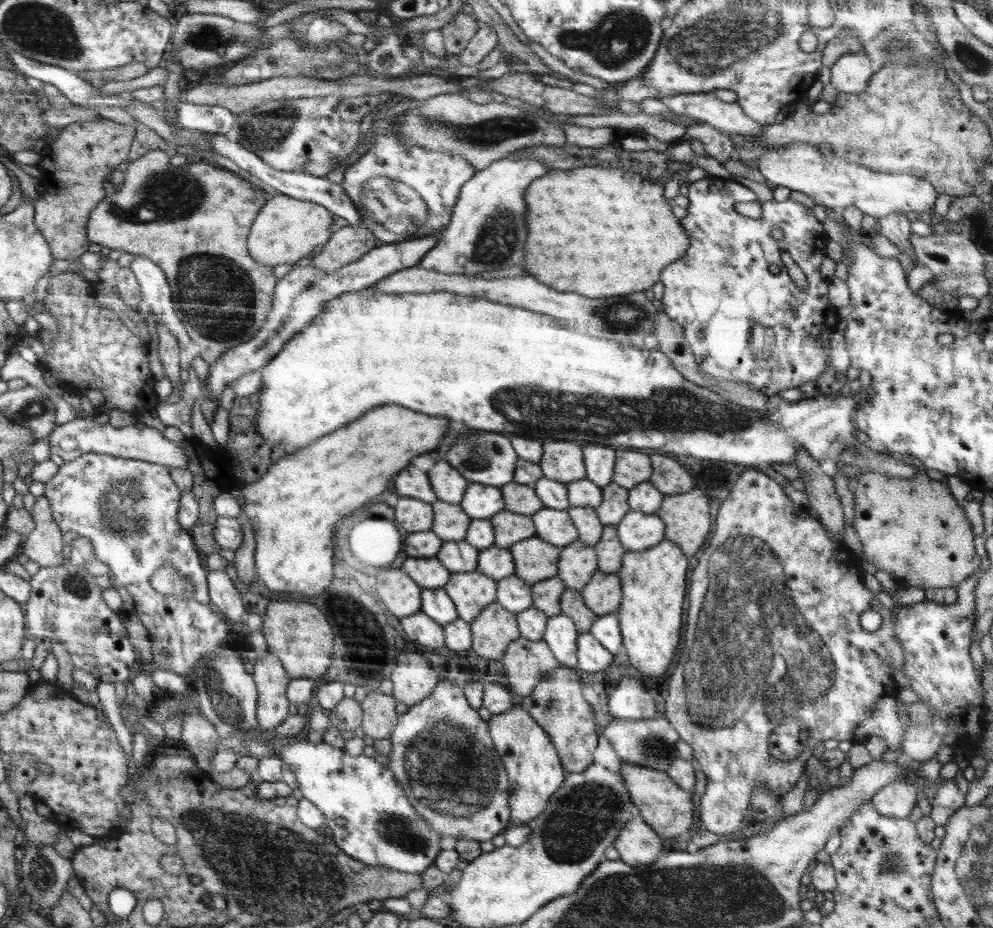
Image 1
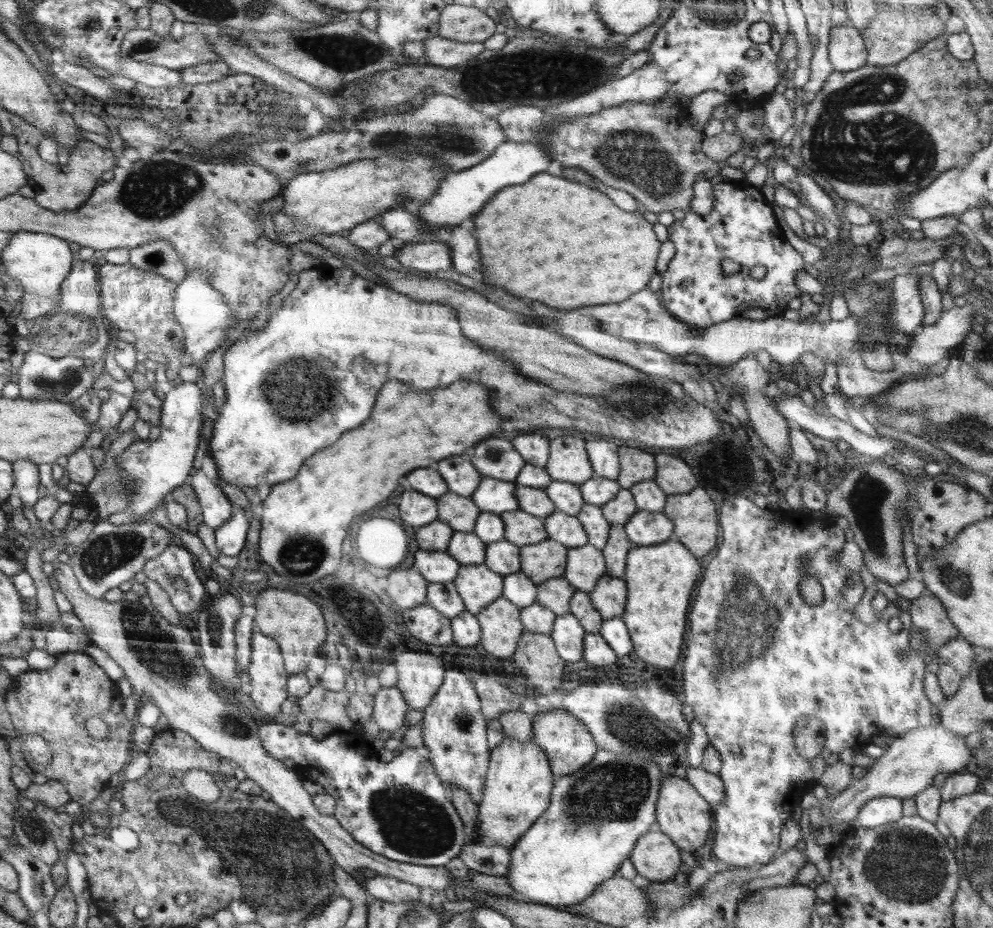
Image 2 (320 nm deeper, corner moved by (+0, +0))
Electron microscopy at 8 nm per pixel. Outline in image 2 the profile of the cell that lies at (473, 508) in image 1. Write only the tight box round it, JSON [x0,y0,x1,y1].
[470,477,519,515]

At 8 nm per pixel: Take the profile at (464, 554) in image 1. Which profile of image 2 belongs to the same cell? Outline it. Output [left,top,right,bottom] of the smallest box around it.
[446,531,487,566]

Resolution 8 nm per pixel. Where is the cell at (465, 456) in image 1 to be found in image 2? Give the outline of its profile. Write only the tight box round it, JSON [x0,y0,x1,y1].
[468,438,526,482]

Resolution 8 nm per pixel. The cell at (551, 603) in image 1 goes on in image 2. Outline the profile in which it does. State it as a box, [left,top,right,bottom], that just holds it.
[536,578,576,616]

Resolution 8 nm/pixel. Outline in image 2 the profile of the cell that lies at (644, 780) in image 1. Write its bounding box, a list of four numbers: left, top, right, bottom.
[655,778,713,853]

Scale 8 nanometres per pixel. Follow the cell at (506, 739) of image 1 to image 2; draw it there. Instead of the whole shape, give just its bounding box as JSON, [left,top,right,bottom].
[475,736,556,850]

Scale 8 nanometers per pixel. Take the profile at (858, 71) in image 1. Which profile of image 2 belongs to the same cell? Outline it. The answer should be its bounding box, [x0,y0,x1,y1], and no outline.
[827,20,867,72]

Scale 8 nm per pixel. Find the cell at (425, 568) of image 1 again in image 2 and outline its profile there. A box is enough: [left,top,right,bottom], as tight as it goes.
[413,551,462,583]

